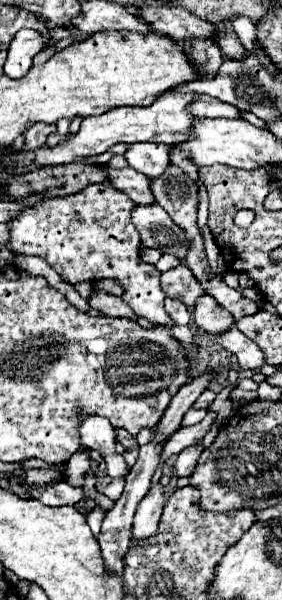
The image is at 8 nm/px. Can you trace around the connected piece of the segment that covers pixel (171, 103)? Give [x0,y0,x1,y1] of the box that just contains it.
[36,91,196,165]

